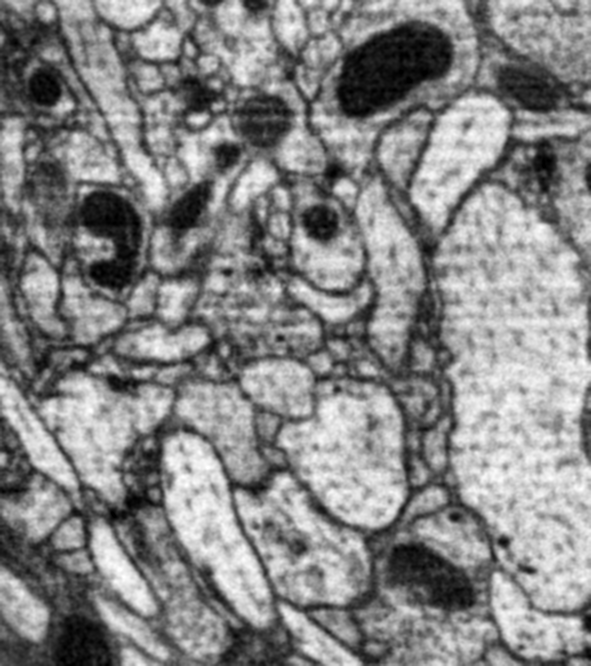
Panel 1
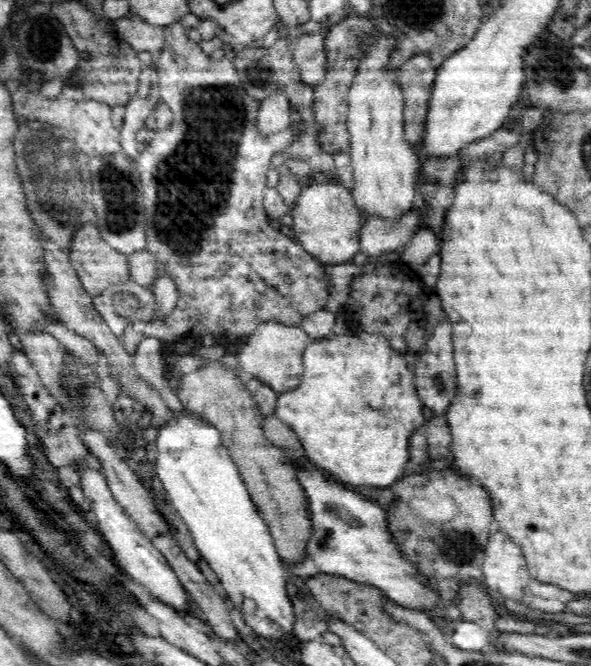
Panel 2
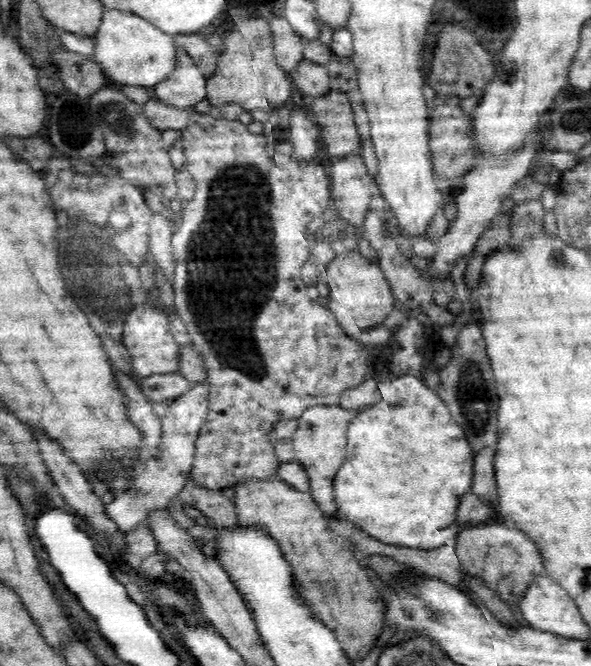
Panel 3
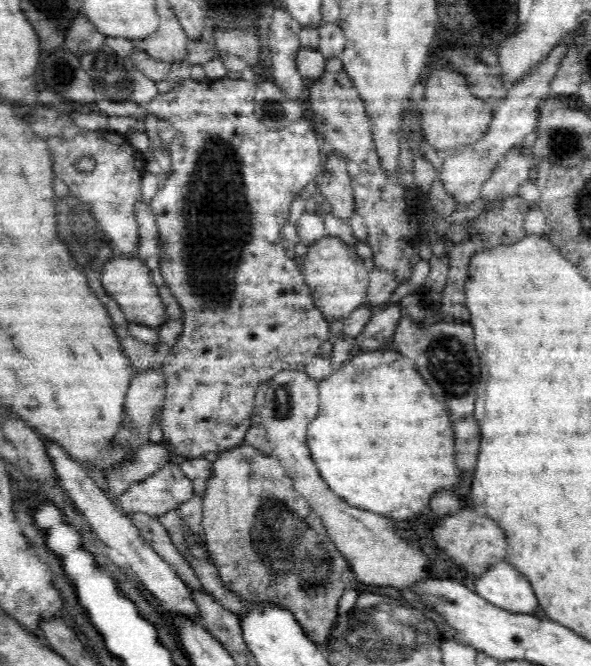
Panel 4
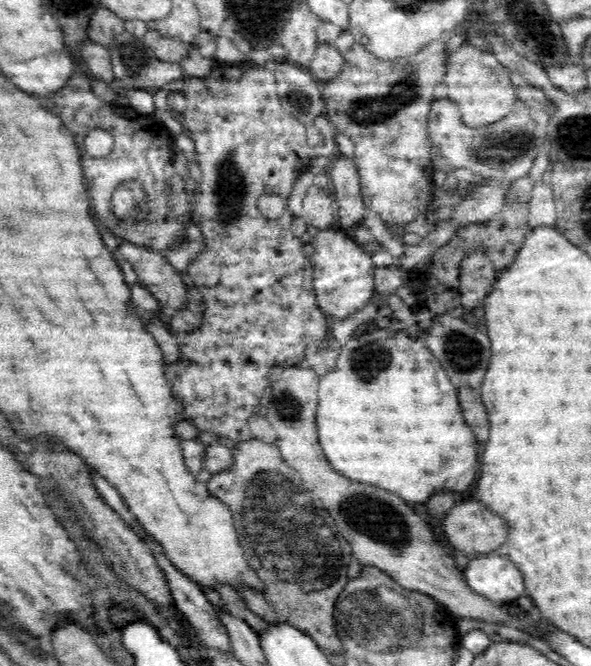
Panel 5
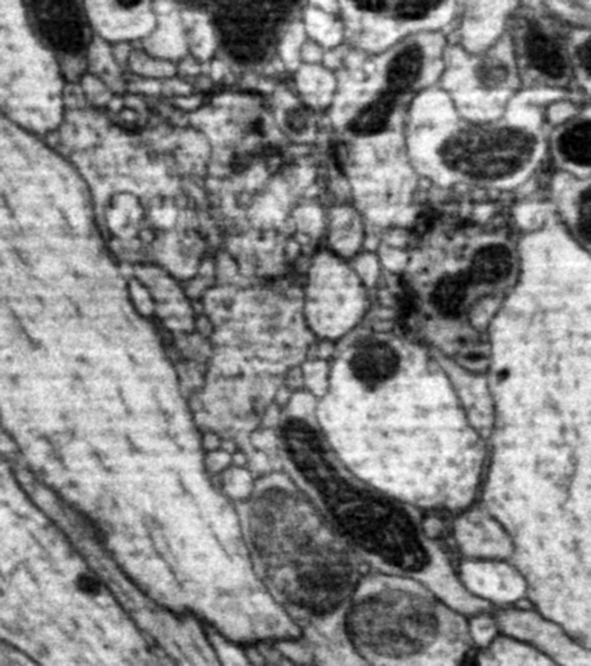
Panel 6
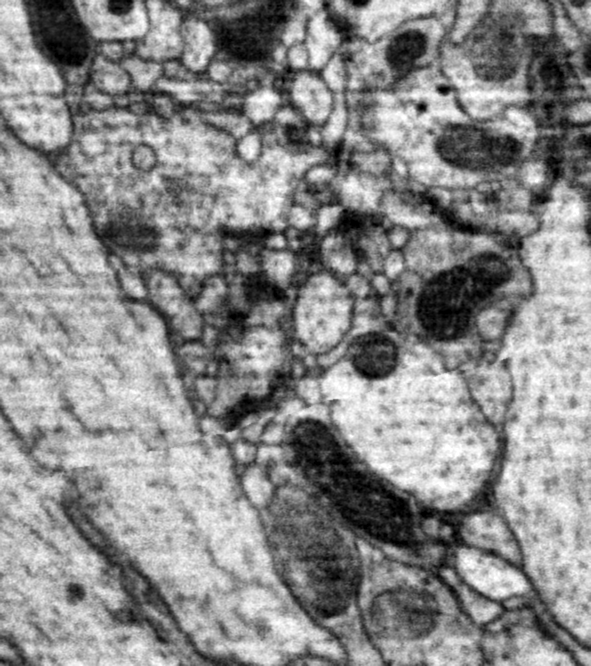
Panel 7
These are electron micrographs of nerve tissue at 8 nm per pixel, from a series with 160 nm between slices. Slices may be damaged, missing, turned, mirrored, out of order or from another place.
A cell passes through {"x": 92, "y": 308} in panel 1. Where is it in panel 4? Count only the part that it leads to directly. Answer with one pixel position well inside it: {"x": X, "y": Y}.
{"x": 127, "y": 280}

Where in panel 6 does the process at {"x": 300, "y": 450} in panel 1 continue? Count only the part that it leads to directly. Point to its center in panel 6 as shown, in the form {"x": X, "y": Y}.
{"x": 390, "y": 412}

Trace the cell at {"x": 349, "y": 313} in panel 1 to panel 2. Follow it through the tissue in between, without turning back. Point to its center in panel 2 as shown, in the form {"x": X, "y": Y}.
{"x": 378, "y": 236}

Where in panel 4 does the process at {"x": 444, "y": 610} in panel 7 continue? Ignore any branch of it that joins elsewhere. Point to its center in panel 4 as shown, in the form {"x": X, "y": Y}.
{"x": 384, "y": 644}

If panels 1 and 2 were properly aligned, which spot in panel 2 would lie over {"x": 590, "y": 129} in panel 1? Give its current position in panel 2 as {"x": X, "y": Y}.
{"x": 586, "y": 94}

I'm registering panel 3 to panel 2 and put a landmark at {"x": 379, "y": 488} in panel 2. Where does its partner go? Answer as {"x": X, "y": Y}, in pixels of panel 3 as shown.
{"x": 427, "y": 558}

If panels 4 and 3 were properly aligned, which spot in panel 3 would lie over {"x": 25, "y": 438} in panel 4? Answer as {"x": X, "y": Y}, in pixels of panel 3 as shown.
{"x": 61, "y": 489}

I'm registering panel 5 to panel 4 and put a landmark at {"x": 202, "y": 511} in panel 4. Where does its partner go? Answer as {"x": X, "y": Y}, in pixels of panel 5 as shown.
{"x": 200, "y": 493}

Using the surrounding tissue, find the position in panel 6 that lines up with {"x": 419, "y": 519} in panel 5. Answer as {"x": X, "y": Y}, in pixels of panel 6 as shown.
{"x": 422, "y": 529}

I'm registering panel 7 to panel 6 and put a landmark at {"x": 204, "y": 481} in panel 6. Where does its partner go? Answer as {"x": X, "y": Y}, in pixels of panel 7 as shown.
{"x": 211, "y": 479}

